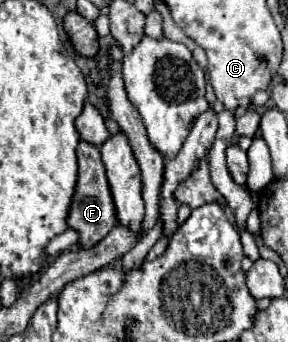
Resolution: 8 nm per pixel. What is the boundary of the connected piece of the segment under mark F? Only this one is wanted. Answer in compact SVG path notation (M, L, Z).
M80 141L76 155L78 155L80 171L78 171L76 193L74 193L70 215L68 215L68 227L80 231L80 245L82 247L92 247L104 235L108 235L108 231L116 225L116 209L112 203L112 193L110 193L110 187L106 181L106 173L104 173L104 165L100 161L98 147L92 143Z

